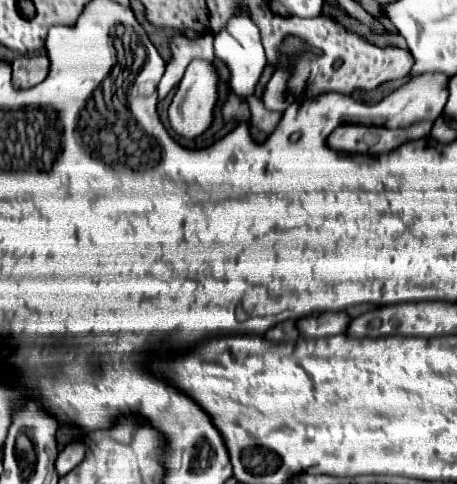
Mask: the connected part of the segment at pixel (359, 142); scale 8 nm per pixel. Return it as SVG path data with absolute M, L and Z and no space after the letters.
M423 121L403 131L403 129L343 124L329 135L329 147L341 153L379 155L383 151L391 151L399 147L399 143L405 143L407 139L427 137L431 125L433 125L431 121Z

